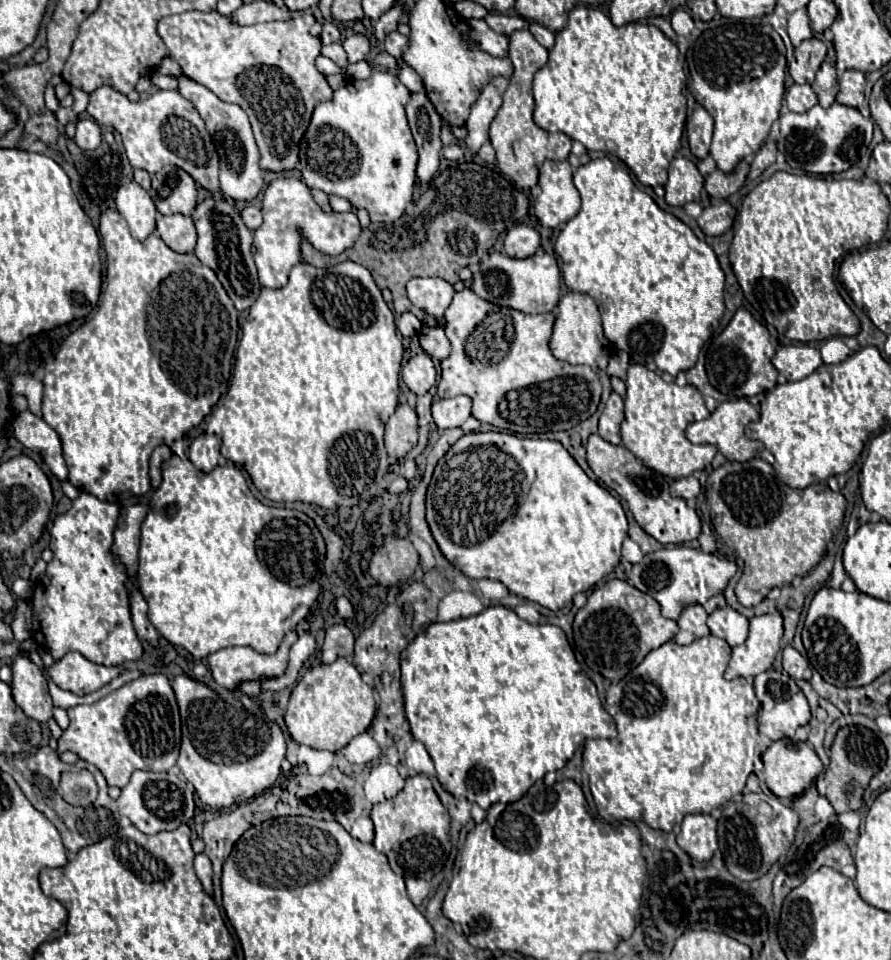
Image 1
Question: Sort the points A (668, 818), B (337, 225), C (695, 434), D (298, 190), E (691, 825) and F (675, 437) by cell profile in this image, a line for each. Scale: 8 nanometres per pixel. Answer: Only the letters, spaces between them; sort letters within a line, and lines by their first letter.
A
B D
C
E
F

